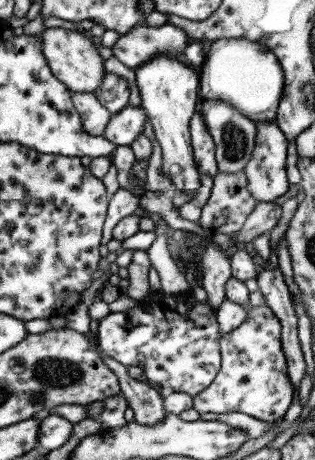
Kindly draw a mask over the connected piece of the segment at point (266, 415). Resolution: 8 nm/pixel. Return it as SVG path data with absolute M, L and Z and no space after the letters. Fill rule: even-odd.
M265 304L248 307L244 320L221 335L218 374L204 390L193 396L194 410L201 415L241 412L264 422L282 418L296 399L296 390L287 376L280 329L278 319Z

